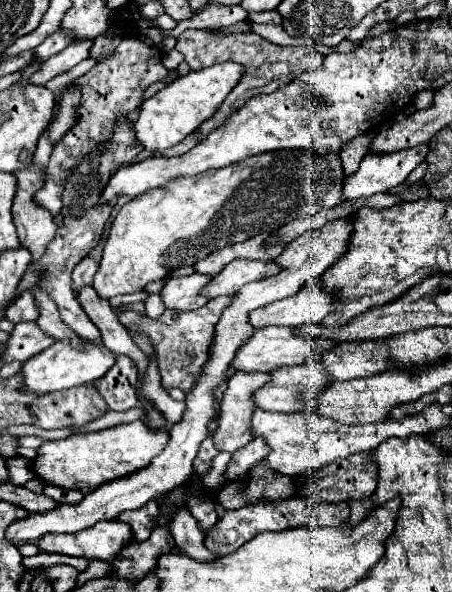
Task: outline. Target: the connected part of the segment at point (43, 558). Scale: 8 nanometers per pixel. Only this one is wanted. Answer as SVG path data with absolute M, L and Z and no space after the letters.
M39 552L36 556L23 557L22 563L27 569L56 566L56 564L68 564L78 568L80 572L88 568L88 560L80 560L74 556L64 556L64 554Z

